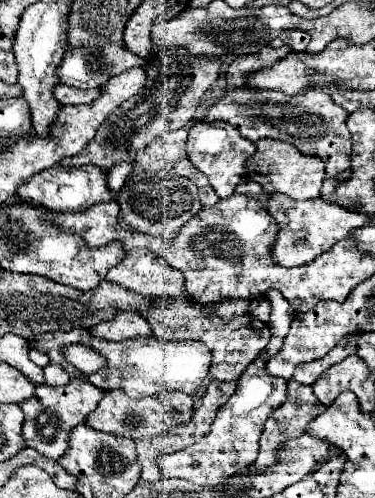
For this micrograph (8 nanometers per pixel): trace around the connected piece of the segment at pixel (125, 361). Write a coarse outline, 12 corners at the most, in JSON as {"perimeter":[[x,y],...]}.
{"perimeter":[[73,329],[33,349],[63,365],[59,345],[105,357],[89,381],[133,399],[205,387],[211,351],[157,337],[99,341]]}

